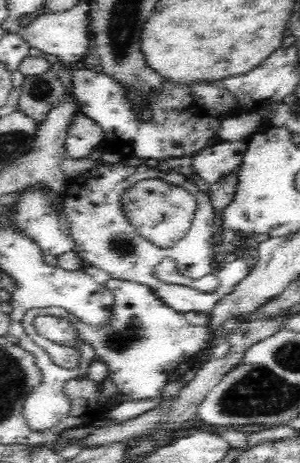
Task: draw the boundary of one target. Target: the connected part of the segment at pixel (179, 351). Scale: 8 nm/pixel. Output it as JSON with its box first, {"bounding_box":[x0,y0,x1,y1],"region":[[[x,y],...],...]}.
{"bounding_box":[22,279,209,401],"region":[[[109,279],[104,286],[112,291],[114,298],[109,319],[104,324],[95,326],[85,323],[62,307],[43,307],[29,309],[22,319],[23,327],[28,336],[47,353],[53,364],[65,370],[78,369],[81,354],[74,347],[63,347],[39,337],[34,326],[35,318],[41,315],[65,317],[75,325],[79,338],[94,349],[94,360],[105,365],[109,379],[122,396],[135,401],[157,397],[165,385],[168,373],[206,347],[209,343],[209,329],[206,326],[191,325],[185,314],[161,303],[141,283]]]}

